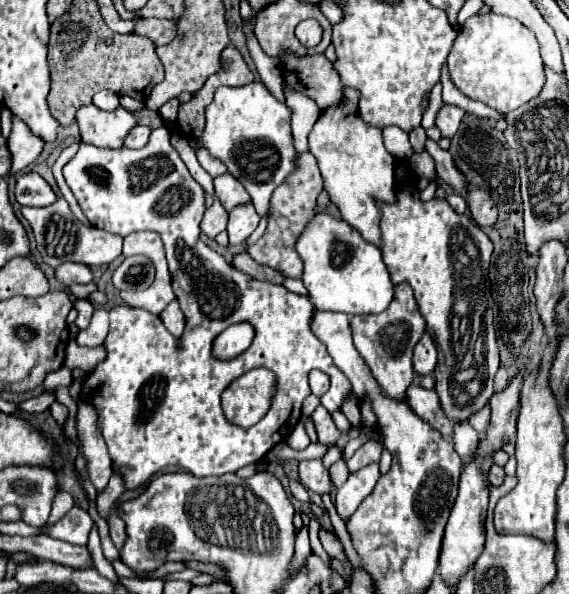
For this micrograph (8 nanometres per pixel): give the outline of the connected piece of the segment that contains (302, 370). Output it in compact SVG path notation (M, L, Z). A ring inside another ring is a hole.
M167 127L153 129L145 149L101 149L95 145L80 143L76 155L63 167L63 175L69 189L77 197L79 207L83 209L85 217L93 227L105 229L115 235L129 235L133 231L145 229L161 235L167 251L169 271L173 277L173 291L187 319L185 331L175 343L175 337L165 329L159 315L127 305L113 307L109 311L109 335L103 343L107 359L101 361L95 371L89 373L89 377L85 377L81 399L95 405L99 413L99 427L103 429L103 437L109 447L109 455L123 473L127 489L137 489L141 483L149 481L153 473L167 465L183 465L195 477L205 477L235 473L245 465L257 463L297 425L301 403L309 395L307 373L311 369L321 369L331 377L331 391L327 395L329 403L325 401L325 409L331 414L335 409L341 409L341 403L345 401L351 383L343 375L343 371L333 363L325 345L309 329L315 311L311 301L303 295L287 291L283 285L271 285L247 277L245 273L227 265L219 253L209 249L199 239L199 223L205 213L205 191L189 175L179 153L171 145L171 133ZM239 321L247 321L255 329L255 339L251 347L239 357L239 363L217 363L217 359L211 355L213 339L223 329ZM255 367L267 367L275 371L279 379L279 391L273 397L275 401L271 405L271 413L267 413L251 429L239 429L225 419L221 411L221 393L233 379Z

